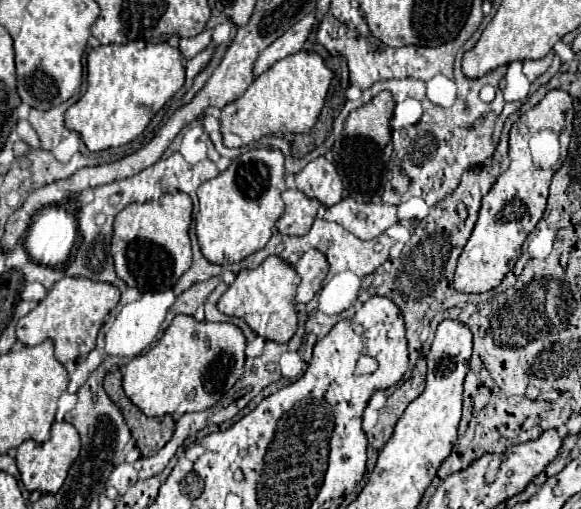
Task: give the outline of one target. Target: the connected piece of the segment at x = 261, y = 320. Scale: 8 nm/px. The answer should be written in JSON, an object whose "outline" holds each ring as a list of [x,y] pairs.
{"outline":[[[268,256],[260,266],[240,270],[236,280],[228,286],[228,290],[218,300],[218,310],[228,316],[238,316],[246,320],[246,324],[266,340],[286,342],[296,332],[296,288],[300,284],[300,276],[292,264],[284,262],[278,256]]]}

